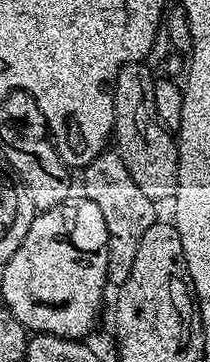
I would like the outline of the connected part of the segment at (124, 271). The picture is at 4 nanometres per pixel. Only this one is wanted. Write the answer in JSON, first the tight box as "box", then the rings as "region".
{"box":[81,151,156,291],"region":[[[104,151],[92,159],[85,169],[81,170],[81,196],[87,197],[104,214],[104,227],[108,227],[108,271],[106,284],[117,291],[124,287],[124,279],[128,279],[128,271],[132,271],[132,263],[136,260],[136,250],[140,248],[140,239],[144,239],[144,231],[152,227],[156,219],[156,205],[142,194],[140,187],[132,180],[128,167],[124,167],[124,159],[120,159],[117,151]]]}

